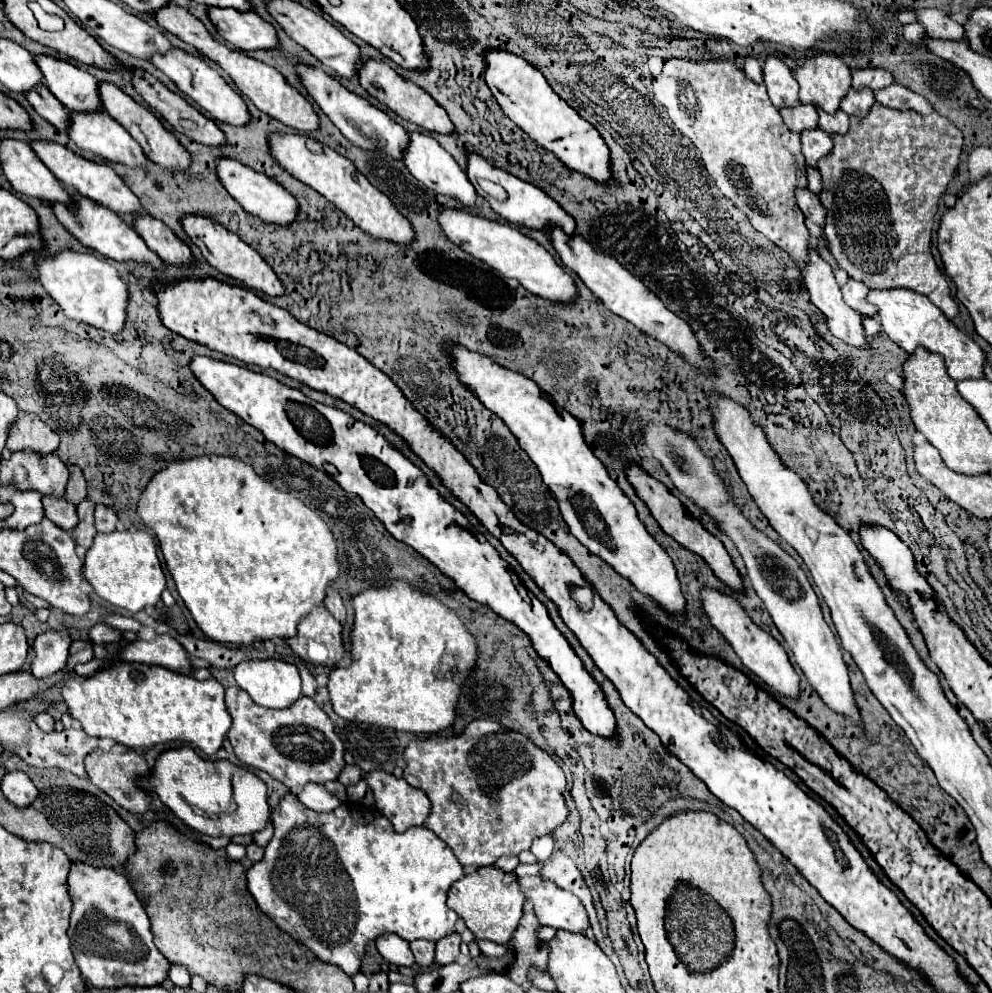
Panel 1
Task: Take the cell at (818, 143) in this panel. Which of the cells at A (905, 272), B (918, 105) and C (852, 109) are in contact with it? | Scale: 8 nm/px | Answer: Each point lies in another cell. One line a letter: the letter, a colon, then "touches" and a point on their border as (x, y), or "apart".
A: touches (827, 154)
B: apart
C: apart

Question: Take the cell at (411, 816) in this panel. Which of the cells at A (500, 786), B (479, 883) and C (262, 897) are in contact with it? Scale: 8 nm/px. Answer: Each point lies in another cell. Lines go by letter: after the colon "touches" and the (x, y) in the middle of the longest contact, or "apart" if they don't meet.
A: touches (425, 795)
B: apart
C: touches (392, 825)

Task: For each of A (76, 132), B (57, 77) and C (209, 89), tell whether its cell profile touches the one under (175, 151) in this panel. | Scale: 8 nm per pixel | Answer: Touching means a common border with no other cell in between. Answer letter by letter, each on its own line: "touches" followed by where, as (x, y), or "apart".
A: touches (128, 132)
B: touches (99, 96)
C: apart

